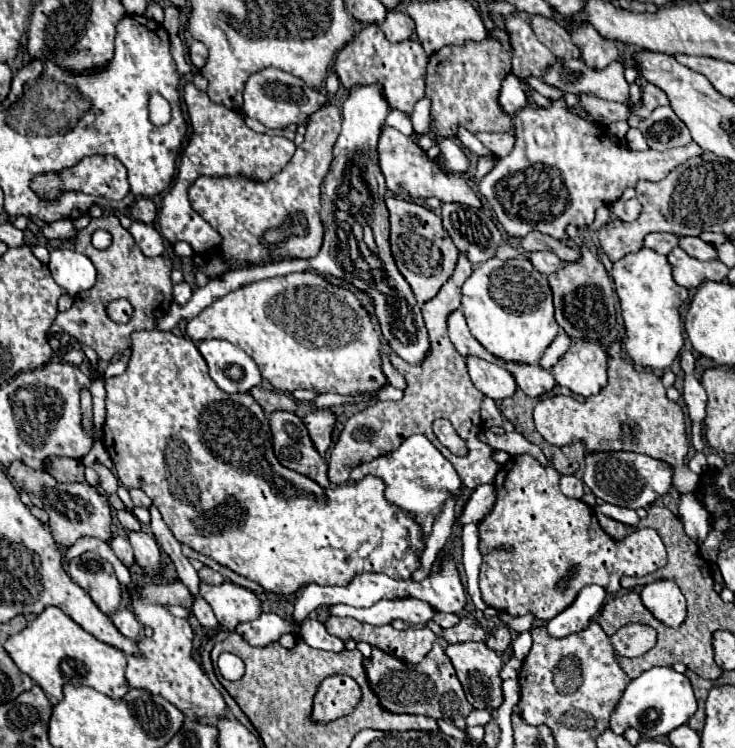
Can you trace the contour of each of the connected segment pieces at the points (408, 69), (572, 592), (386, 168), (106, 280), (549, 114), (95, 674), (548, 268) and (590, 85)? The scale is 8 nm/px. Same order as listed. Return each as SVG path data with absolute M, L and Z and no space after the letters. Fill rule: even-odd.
M365 25L353 41L349 41L335 57L335 75L341 85L349 91L357 85L373 85L379 83L381 93L389 105L389 109L403 111L405 115L413 113L413 107L425 95L425 67L429 55L425 55L421 43L411 39L401 43L389 43L379 29L379 25Z
M531 455L511 457L495 477L497 501L489 515L479 523L479 551L483 555L479 571L479 587L483 601L499 611L505 611L513 617L533 615L535 619L549 621L567 609L577 593L585 585L601 585L607 593L619 593L619 579L623 575L641 575L639 565L633 571L633 563L649 563L649 573L665 565L665 545L657 531L653 529L635 529L623 541L611 539L599 525L593 509L583 501L569 499L559 489L559 473L549 467L541 467ZM563 577L569 577L565 589L557 589Z
M385 127L381 133L381 143L377 145L379 151L379 165L387 181L387 189L393 191L401 199L423 199L423 197L437 197L443 203L463 203L469 207L481 207L479 197L467 185L463 175L449 175L445 173L435 161L431 161L423 149L417 147L413 137L405 137L393 127Z
M103 215L99 219L91 219L85 229L81 229L75 237L75 251L87 255L97 269L97 283L85 291L79 299L73 301L71 309L59 313L49 327L47 337L69 333L79 343L95 349L95 353L103 361L111 361L115 353L123 353L131 345L131 333L141 329L155 329L157 319L163 317L173 303L173 281L171 281L171 261L167 257L145 257L131 233L121 227L115 215ZM95 229L107 229L113 235L113 245L105 251L99 251L91 245L89 233ZM115 299L127 299L133 305L133 317L127 325L119 325L107 315L107 305Z
M553 101L551 109L525 107L513 117L517 143L515 149L499 159L495 167L479 181L481 195L489 201L497 221L509 237L523 239L529 231L547 233L559 241L569 239L567 225L587 227L593 223L593 213L599 205L617 201L627 187L637 181L661 181L683 161L701 155L697 143L673 147L667 151L631 151L619 145L605 127L591 125L565 109L565 101ZM527 115L529 121L523 121ZM525 131L529 135L525 135ZM603 135L611 141L601 141Z
M45 607L43 613L37 615L21 633L9 637L3 649L15 661L19 671L29 675L47 697L56 701L63 699L65 683L87 685L113 699L121 699L129 691L129 685L125 683L127 657L83 631L57 607Z
M537 251L537 253L529 255L529 261L543 275L551 275L563 267L561 259L557 259L557 255L553 255L553 251Z
M557 59L555 65L543 75L543 81L569 93L585 91L587 95L597 95L599 99L629 103L629 83L623 77L623 63L613 61L603 71L593 71L581 63L581 59Z

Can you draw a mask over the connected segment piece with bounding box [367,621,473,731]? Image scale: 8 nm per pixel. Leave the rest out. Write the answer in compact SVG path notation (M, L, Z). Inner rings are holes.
M395 621L393 623L395 629L405 630L411 628L429 627L437 639L433 643L433 649L427 653L427 657L417 665L417 667L405 667L401 661L393 659L391 655L385 655L377 649L373 649L373 663L367 663L367 677L369 683L373 687L373 691L377 693L377 697L381 699L381 705L387 711L399 713L399 705L409 705L409 713L415 715L441 715L445 721L451 721L455 727L467 731L465 725L465 717L473 711L471 703L465 699L463 687L453 671L453 665L449 663L449 657L445 655L445 639L443 639L443 631L441 627L437 627L433 621L425 623L425 625L411 625L405 621Z

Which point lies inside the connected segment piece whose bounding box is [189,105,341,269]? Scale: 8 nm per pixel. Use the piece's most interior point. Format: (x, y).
(259, 223)

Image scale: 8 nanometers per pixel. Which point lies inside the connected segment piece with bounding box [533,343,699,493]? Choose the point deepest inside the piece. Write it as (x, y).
(631, 413)

